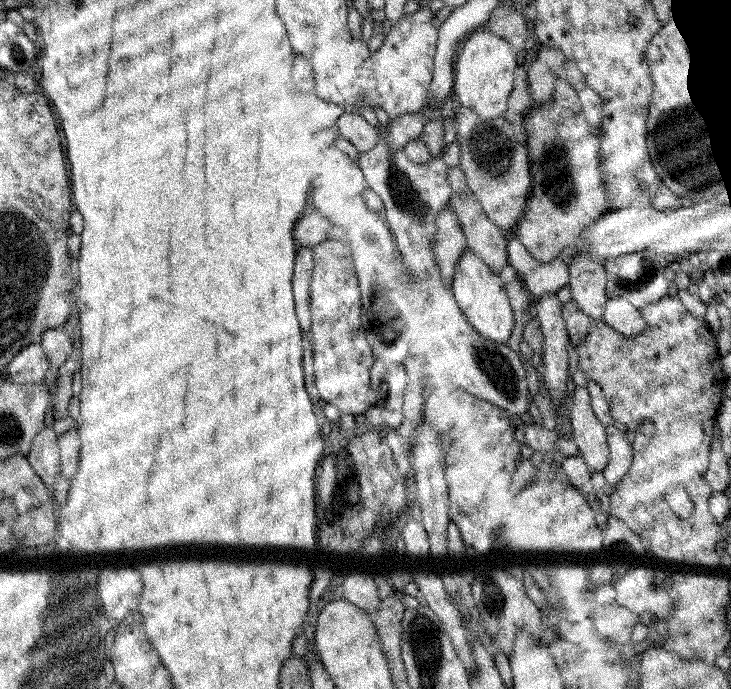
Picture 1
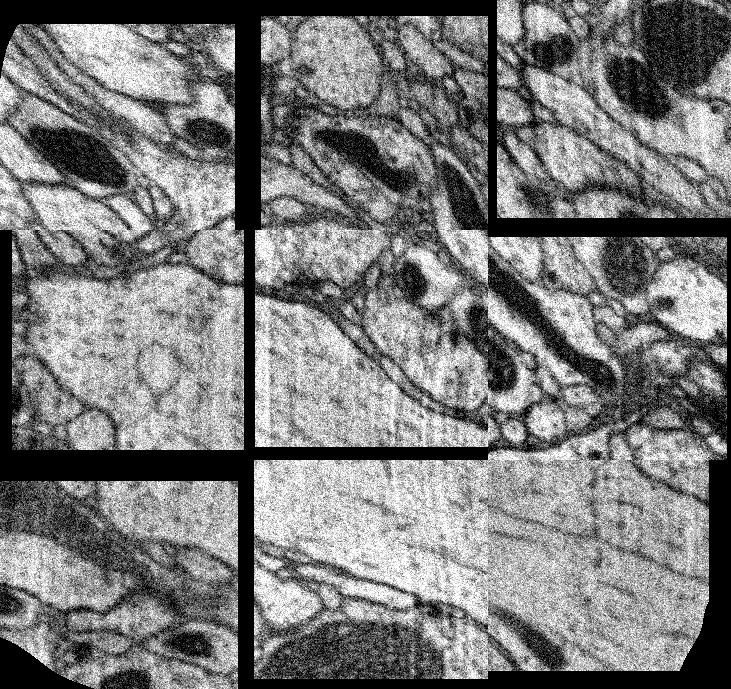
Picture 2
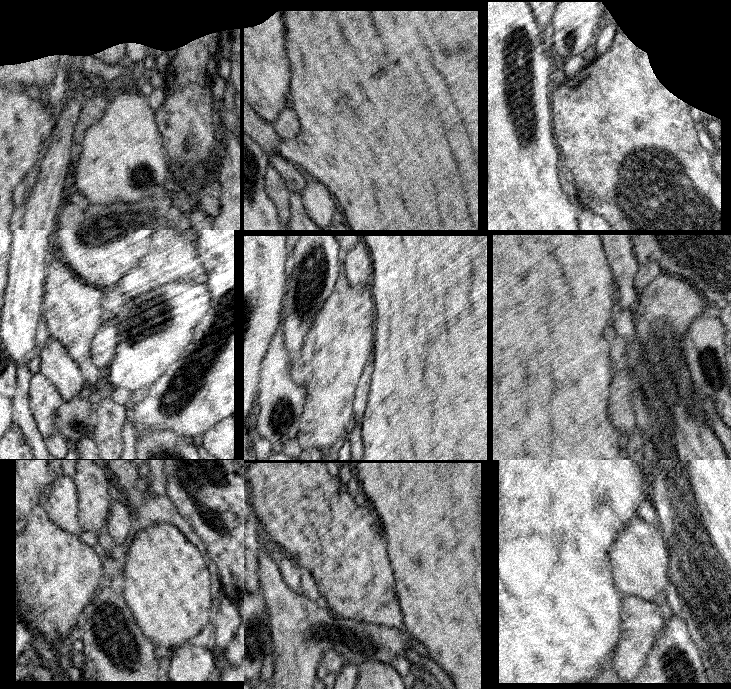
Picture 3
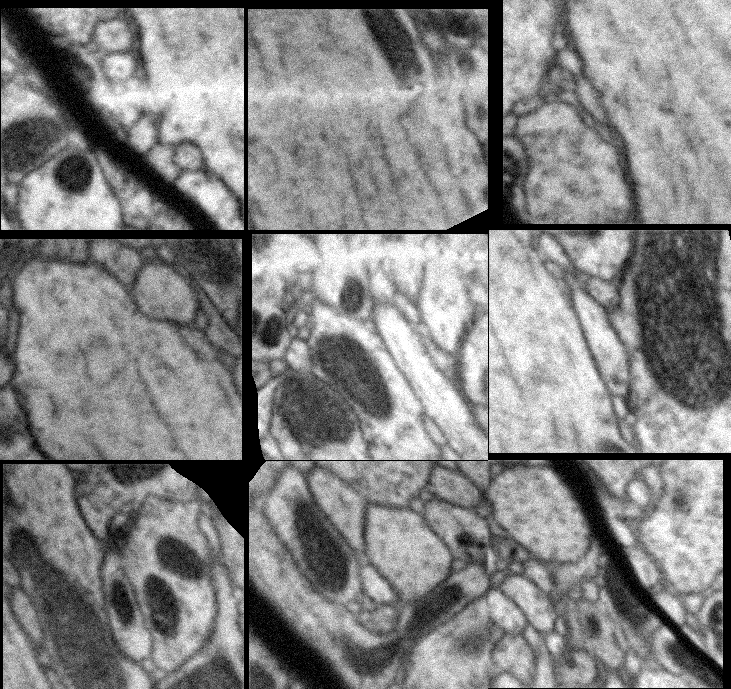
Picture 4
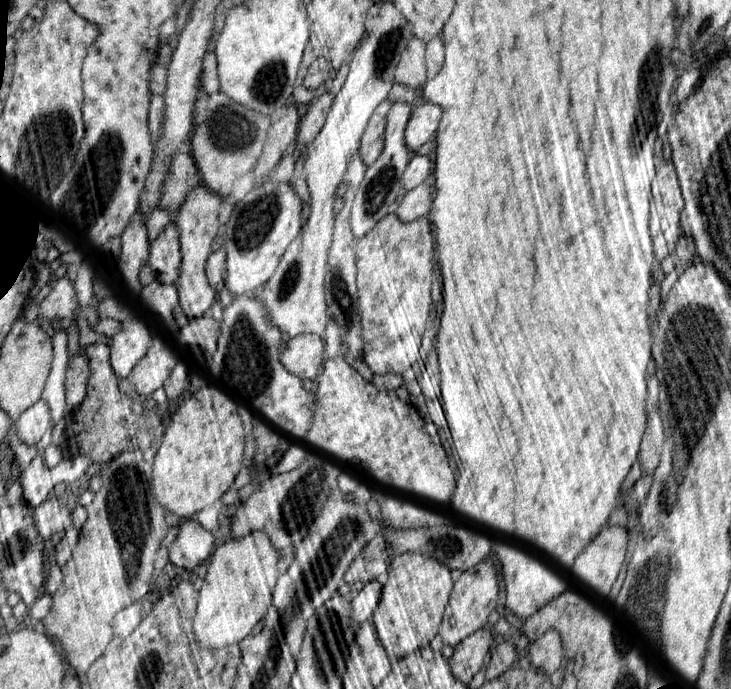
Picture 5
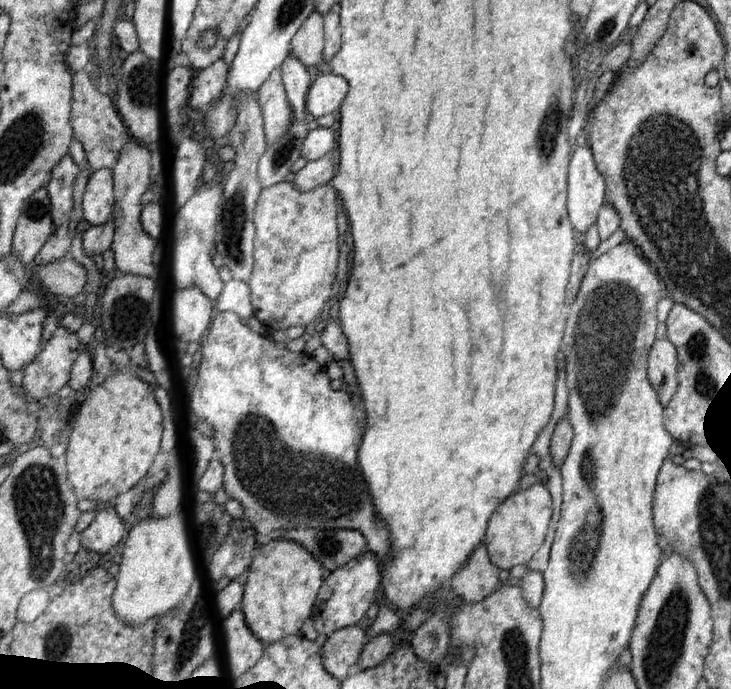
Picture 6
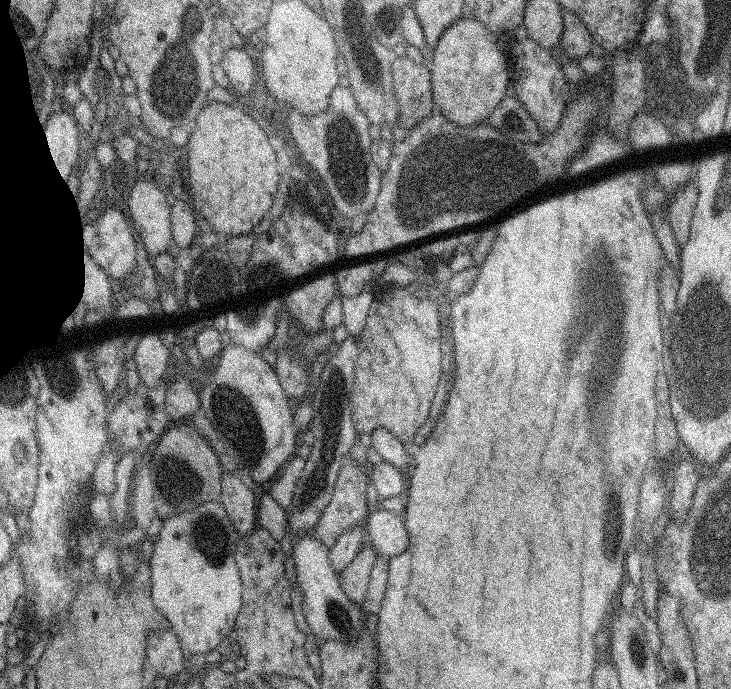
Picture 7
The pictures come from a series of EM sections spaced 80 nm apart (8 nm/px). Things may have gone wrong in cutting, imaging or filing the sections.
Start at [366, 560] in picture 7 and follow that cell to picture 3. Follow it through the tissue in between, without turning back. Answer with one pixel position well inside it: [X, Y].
[261, 131]

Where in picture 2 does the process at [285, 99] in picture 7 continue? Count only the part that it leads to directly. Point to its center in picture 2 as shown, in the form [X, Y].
[129, 65]

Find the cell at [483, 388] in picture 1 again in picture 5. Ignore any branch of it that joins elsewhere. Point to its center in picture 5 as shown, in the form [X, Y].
[294, 295]

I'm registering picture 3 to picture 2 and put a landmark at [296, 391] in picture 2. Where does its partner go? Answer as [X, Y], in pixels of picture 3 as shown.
[434, 439]

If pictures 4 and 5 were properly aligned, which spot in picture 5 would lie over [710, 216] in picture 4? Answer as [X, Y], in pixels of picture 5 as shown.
[496, 177]

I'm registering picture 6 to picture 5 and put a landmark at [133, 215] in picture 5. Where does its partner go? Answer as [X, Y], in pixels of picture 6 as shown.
[61, 166]

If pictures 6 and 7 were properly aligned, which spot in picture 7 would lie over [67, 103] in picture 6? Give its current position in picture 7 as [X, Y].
[103, 435]

